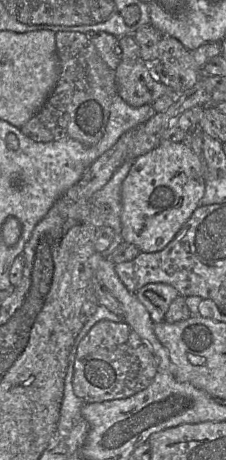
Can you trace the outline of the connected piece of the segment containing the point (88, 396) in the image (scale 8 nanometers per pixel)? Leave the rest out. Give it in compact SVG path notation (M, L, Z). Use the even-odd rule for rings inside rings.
M102 320L78 345L74 362L73 389L85 404L130 397L153 381L158 362L151 347L125 322Z

